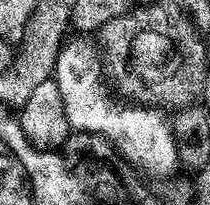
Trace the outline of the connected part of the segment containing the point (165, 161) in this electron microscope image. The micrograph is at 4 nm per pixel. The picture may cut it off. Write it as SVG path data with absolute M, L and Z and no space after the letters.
M64 40L56 59L53 80L61 91L65 115L72 130L81 133L96 133L110 141L122 160L130 162L138 170L148 169L151 173L171 175L180 168L179 152L175 142L175 131L169 117L159 107L147 103L126 105L118 101L107 90L103 78L103 65L99 62L100 50L90 45L90 40Z

